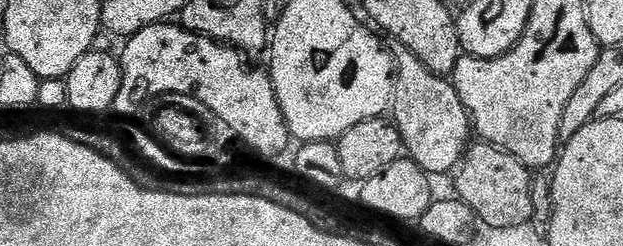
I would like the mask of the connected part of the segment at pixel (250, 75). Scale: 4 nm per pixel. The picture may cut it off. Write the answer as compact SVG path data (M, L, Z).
M175 21L149 25L124 43L123 84L115 98L116 112L127 111L150 95L192 95L220 124L231 123L248 142L272 158L292 146L291 130L281 113L270 74L264 68L250 67L236 48L187 31Z

